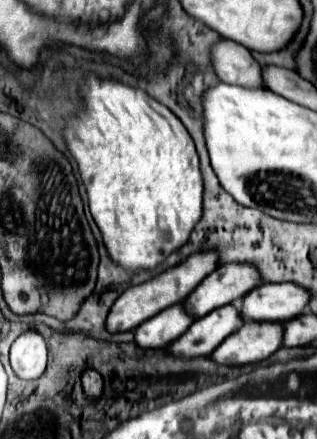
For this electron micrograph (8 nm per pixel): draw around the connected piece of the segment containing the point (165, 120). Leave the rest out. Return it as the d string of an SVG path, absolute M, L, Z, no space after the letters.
M66 73L74 79L82 79L82 87L84 87L84 113L80 113L78 117L70 119L66 123L66 129L64 129L64 139L68 143L68 149L70 153L74 155L76 163L78 163L78 169L80 169L80 177L82 177L82 183L86 185L86 191L88 191L88 205L90 205L90 213L96 221L96 225L100 227L102 231L102 237L104 237L104 245L110 253L110 257L114 261L118 261L122 267L126 269L154 269L166 255L170 255L172 251L176 251L178 247L182 247L188 237L190 237L190 231L194 229L194 225L200 221L202 217L202 175L200 175L200 167L198 167L198 153L194 149L194 141L192 137L188 135L188 131L184 129L184 125L178 121L178 117L168 111L162 103L156 103L156 99L152 99L150 95L146 95L144 91L140 89L132 89L128 85L122 85L118 81L100 81L96 75L88 75L88 77L82 77L80 73Z

